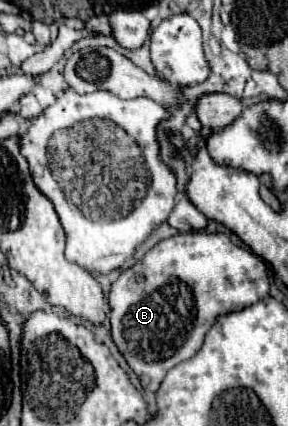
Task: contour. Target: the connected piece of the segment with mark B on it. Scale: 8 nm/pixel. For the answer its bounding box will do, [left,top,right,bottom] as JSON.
[110,233,268,391]

